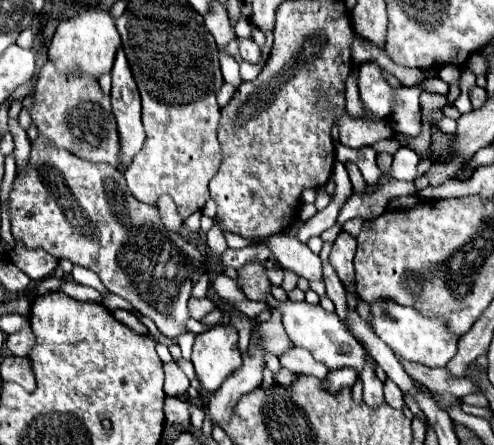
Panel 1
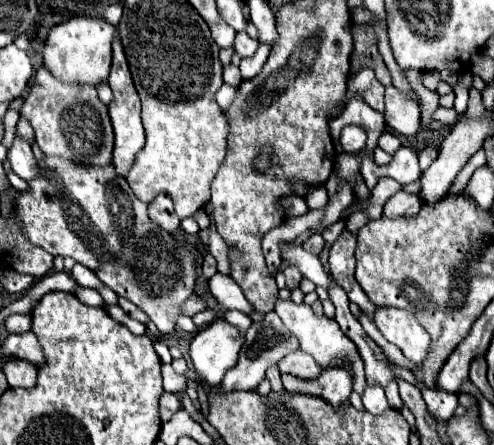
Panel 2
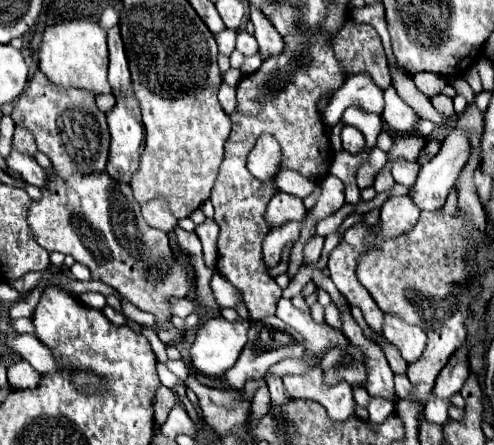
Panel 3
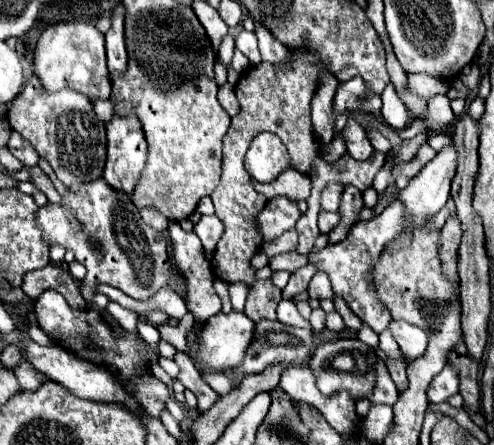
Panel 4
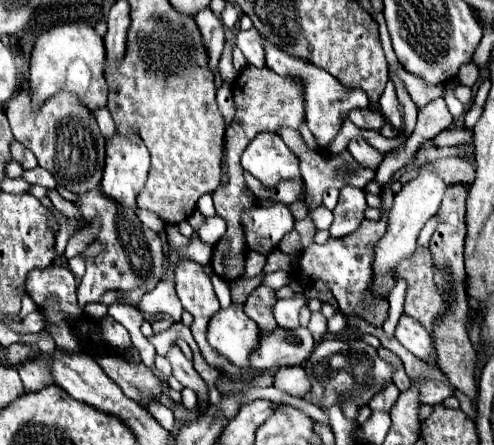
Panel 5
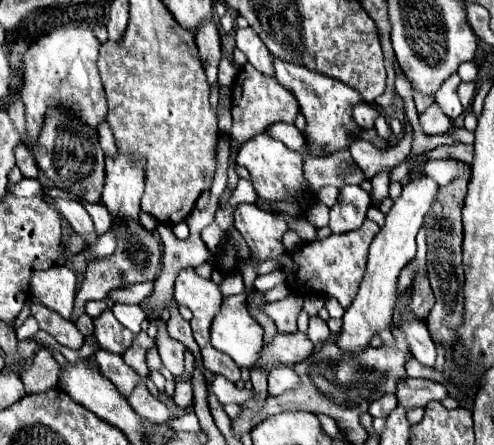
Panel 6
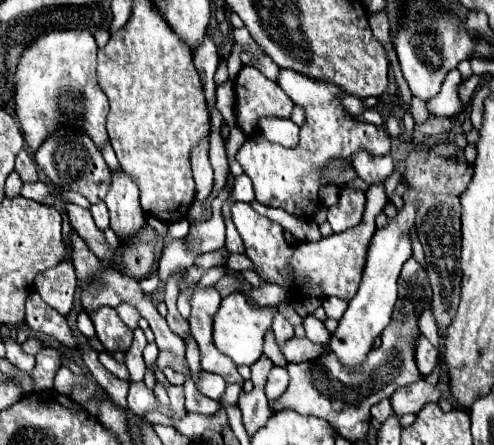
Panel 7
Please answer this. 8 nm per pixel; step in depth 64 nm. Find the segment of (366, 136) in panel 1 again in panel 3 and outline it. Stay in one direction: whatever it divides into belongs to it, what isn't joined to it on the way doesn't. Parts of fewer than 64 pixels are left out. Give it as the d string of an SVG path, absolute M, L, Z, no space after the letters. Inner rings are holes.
M344 126L344 130L342 130L342 146L350 154L362 154L364 148L366 148L362 132L358 128L354 128L354 126Z

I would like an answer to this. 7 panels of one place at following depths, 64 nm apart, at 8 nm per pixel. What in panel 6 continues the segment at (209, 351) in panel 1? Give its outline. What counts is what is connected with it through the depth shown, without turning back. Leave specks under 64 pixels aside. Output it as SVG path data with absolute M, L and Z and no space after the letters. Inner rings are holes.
M236 294L236 296L228 296L222 302L222 310L216 314L216 318L212 320L212 346L224 354L228 354L240 368L252 368L262 352L262 326L254 320L254 316L248 312L246 306L246 294Z

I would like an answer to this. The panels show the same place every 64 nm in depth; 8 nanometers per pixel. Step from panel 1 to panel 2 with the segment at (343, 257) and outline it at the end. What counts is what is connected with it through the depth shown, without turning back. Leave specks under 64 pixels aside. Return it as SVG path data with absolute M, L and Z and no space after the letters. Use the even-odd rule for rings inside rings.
M344 230L330 250L330 274L338 282L338 286L344 288L350 302L356 302L360 310L370 320L374 320L376 306L368 300L366 292L360 288L360 284L354 278L354 250L356 250L356 234Z

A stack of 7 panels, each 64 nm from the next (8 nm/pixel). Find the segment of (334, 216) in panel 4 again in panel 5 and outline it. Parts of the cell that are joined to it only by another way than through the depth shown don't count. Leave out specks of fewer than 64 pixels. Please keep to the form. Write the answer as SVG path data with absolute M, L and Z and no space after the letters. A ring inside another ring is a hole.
M318 206L310 212L310 218L318 230L328 230L332 224L332 212L326 206Z

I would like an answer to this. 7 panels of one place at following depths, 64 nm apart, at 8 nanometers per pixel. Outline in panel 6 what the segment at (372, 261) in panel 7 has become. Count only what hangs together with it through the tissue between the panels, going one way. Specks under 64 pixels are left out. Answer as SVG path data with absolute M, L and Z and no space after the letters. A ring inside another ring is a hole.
M422 176L416 182L408 182L402 188L402 194L394 202L392 210L386 214L384 228L376 234L376 238L370 244L366 274L364 274L364 280L356 294L356 300L350 304L350 308L342 316L342 330L340 330L338 338L334 340L340 350L360 354L364 348L368 348L370 340L380 330L384 330L392 324L392 314L394 314L394 306L396 306L398 274L416 256L416 232L420 230L424 216L426 216L428 208L432 206L436 190L438 190L438 184L428 176Z

